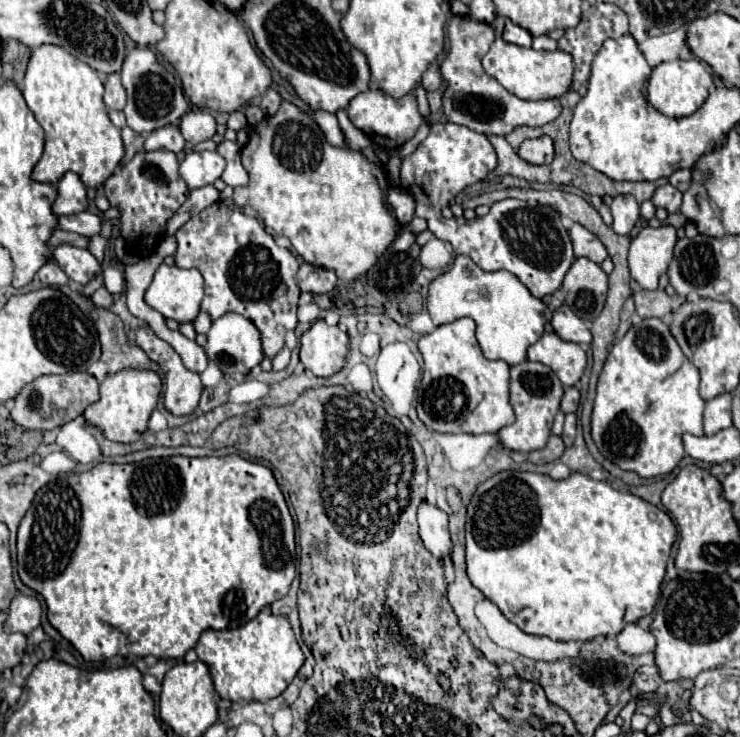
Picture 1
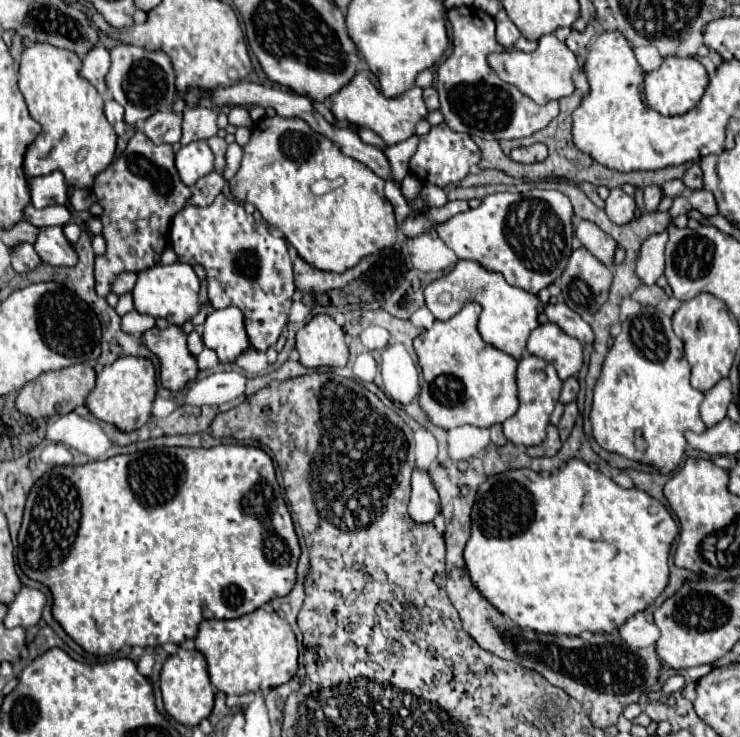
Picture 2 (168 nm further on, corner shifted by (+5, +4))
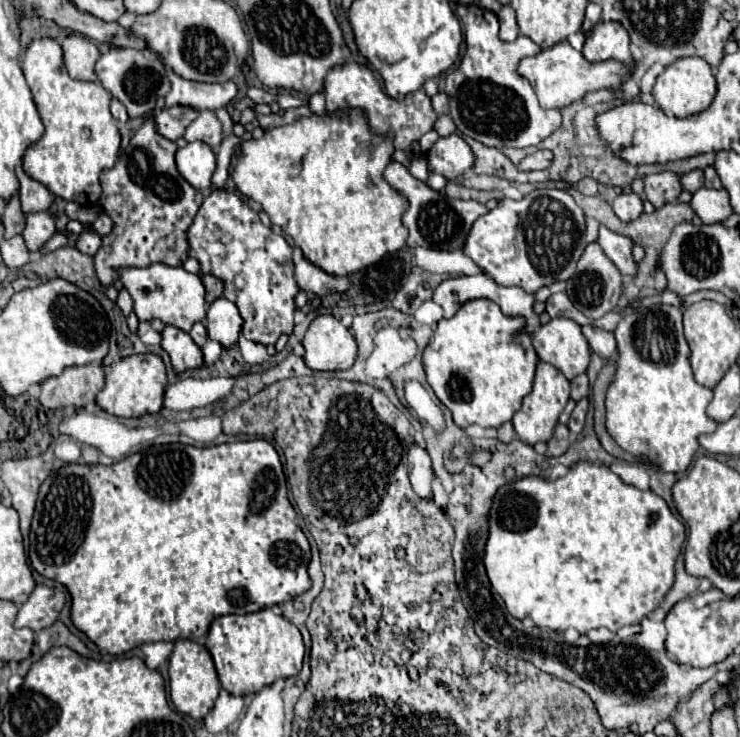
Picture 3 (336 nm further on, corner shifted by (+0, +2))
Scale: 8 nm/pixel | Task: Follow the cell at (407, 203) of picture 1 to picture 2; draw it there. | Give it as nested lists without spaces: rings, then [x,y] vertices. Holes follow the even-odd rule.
[[[408,174],[408,176],[402,180],[402,194],[404,194],[408,200],[416,198],[420,190],[422,190],[422,184],[420,184],[420,180],[416,180],[416,176]]]

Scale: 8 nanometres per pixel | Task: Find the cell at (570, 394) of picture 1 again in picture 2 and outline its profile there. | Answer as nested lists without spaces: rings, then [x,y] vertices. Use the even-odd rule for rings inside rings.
[[[572,376],[572,378],[568,378],[566,382],[564,382],[564,388],[562,388],[562,394],[560,394],[560,402],[562,404],[570,404],[572,400],[576,400],[576,396],[578,396],[578,380]]]

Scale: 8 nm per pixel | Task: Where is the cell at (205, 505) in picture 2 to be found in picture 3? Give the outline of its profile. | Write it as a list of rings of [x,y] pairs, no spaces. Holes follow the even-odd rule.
[[[267,440],[249,442],[229,442],[211,448],[195,448],[185,444],[163,444],[153,446],[143,452],[131,454],[111,466],[89,466],[87,464],[67,464],[51,472],[41,484],[35,516],[29,532],[29,560],[31,566],[45,578],[57,580],[71,594],[71,620],[77,630],[81,630],[91,642],[112,656],[122,656],[135,646],[147,642],[175,642],[175,640],[197,640],[207,634],[213,618],[223,614],[247,614],[275,604],[293,600],[295,596],[309,590],[311,580],[307,574],[307,564],[311,560],[311,550],[305,534],[295,524],[295,510],[287,498],[287,484],[283,466],[279,462],[277,450]]]

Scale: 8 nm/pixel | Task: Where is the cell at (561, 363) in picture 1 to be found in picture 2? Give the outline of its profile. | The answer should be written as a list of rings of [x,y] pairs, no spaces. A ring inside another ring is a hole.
[[[546,322],[532,330],[528,344],[528,352],[542,360],[554,364],[560,380],[566,380],[582,368],[582,346],[576,338],[568,336],[558,324]]]

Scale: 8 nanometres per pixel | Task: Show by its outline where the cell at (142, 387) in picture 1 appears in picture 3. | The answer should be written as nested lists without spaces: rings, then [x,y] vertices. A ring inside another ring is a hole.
[[[135,354],[105,368],[105,388],[97,394],[95,402],[117,418],[141,418],[145,414],[157,414],[163,408],[165,386],[167,374],[163,360],[155,354]]]

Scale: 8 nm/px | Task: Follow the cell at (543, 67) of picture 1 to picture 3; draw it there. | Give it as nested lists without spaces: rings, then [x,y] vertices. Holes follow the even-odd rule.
[[[559,42],[551,48],[541,50],[537,56],[523,58],[517,66],[517,74],[529,80],[543,108],[565,108],[581,100],[587,92],[599,88],[621,88],[623,78],[629,76],[629,70],[617,60],[605,60],[591,64],[583,58],[581,52],[573,50],[569,42]]]

